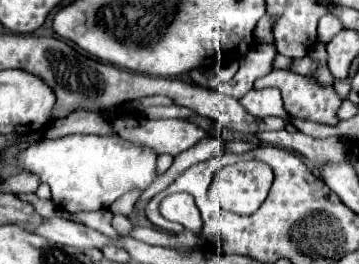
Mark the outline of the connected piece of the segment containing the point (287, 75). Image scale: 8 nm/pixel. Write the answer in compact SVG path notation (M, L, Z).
M273 70L269 76L263 76L261 80L257 80L255 88L263 90L263 88L279 88L281 96L283 96L283 104L287 114L291 114L293 118L301 118L301 120L311 120L311 122L319 122L319 124L337 124L339 116L337 110L341 108L341 98L335 90L335 86L321 86L317 80L311 80L309 76L301 76L295 74L291 70Z

